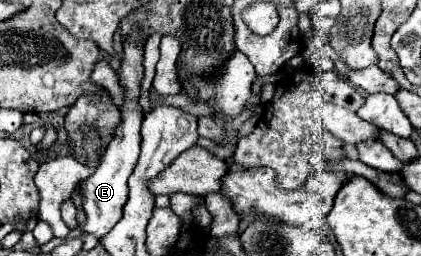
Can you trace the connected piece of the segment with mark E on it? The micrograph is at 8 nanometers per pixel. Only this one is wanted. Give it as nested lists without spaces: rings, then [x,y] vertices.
[[[133,32],[129,40],[125,40],[123,44],[125,60],[121,64],[121,78],[125,84],[125,106],[121,110],[121,124],[117,126],[117,134],[113,142],[107,146],[97,170],[87,180],[81,182],[83,210],[87,214],[87,220],[81,226],[81,230],[87,234],[93,234],[95,238],[103,238],[121,220],[123,206],[129,196],[127,178],[131,176],[133,166],[137,164],[137,158],[139,158],[139,144],[141,144],[139,130],[141,130],[141,120],[143,120],[143,110],[139,106],[139,84],[143,78],[143,44],[139,44],[139,40],[141,40],[141,34]]]

